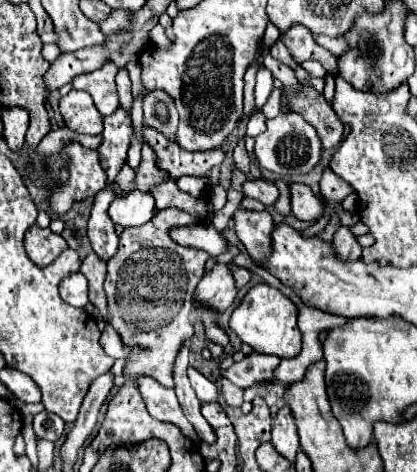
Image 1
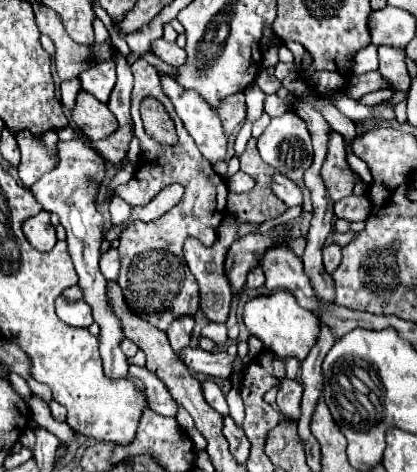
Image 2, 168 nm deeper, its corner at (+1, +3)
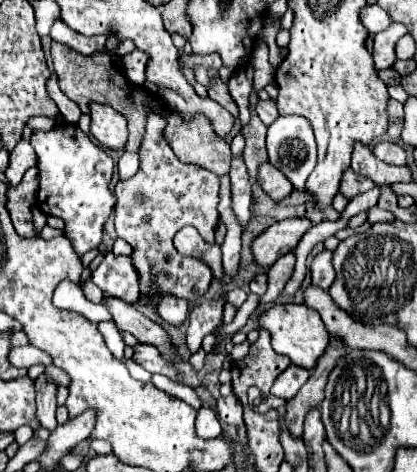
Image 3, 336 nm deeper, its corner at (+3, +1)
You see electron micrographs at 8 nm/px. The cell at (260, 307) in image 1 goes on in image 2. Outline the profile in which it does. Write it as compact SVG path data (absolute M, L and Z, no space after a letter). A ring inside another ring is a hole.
M276 290L266 296L256 296L244 306L244 324L252 336L256 336L264 348L278 358L288 358L296 356L298 360L304 360L310 352L310 348L316 342L316 336L320 332L318 328L318 318L310 312L300 308L296 298L288 290Z

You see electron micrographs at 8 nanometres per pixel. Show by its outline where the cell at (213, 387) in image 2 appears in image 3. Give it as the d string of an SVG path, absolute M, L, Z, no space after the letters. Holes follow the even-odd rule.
M230 394L230 396L226 396L226 398L218 398L216 410L218 410L220 420L224 420L226 424L232 424L232 426L244 424L242 404L240 404L240 400L238 400L234 394Z

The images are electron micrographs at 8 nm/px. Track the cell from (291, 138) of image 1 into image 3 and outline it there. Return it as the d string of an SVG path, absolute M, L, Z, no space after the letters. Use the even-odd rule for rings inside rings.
M278 116L278 120L268 128L266 148L270 164L284 172L284 176L294 184L294 188L302 190L308 174L316 166L316 140L310 122L304 116Z

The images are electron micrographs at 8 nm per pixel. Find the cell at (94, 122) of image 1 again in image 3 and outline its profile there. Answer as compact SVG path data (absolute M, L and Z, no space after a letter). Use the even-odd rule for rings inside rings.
M90 104L90 132L92 136L110 150L124 150L128 142L126 118L106 104Z

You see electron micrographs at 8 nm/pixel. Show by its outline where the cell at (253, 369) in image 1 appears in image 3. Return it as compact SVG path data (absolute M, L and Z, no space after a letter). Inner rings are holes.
M106 296L102 300L102 304L108 308L108 312L112 314L112 320L116 322L116 326L120 330L134 334L142 344L156 346L166 360L176 362L176 354L174 354L174 348L170 344L170 338L156 322L146 318L132 304L128 304L120 298L114 298L114 296Z

